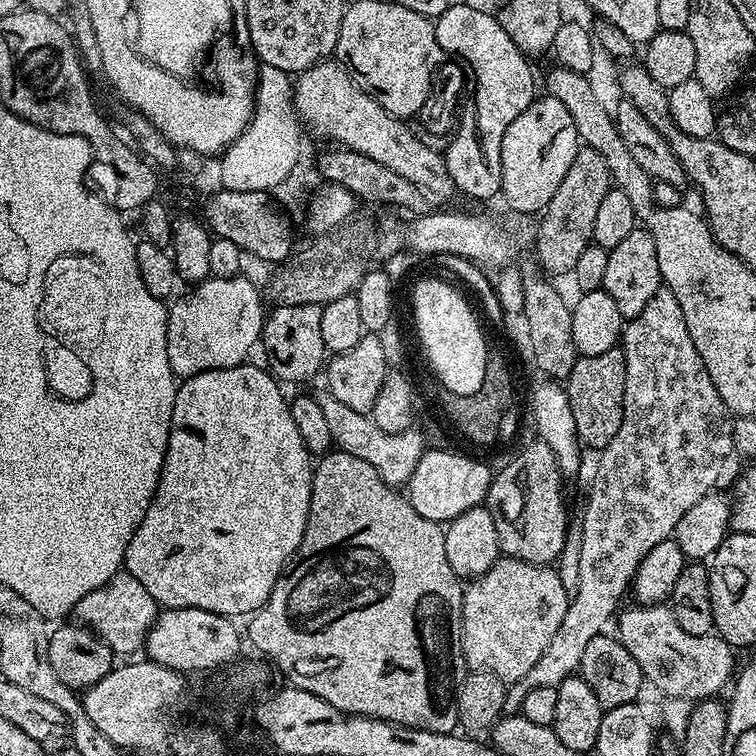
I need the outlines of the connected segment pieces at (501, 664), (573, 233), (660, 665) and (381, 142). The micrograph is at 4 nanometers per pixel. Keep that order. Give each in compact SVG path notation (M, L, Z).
M501 558L486 574L475 577L464 589L462 606L462 642L464 643L464 662L473 672L494 674L511 686L534 667L534 662L542 658L542 650L554 638L554 633L566 618L570 592L564 589L564 580L555 572L555 567L531 564L525 560Z
M577 148L574 162L570 162L570 170L566 170L566 178L562 178L562 186L554 190L554 198L550 198L545 206L539 217L540 225L536 228L534 256L545 273L571 273L582 250L593 243L594 217L598 214L598 205L602 203L602 198L606 198L611 187L612 174L606 166L606 158L602 158L602 154L598 154L598 150L593 148Z
M636 602L633 605L633 608L625 607L619 613L618 639L622 642L622 646L626 646L626 650L630 650L630 654L634 654L634 662L638 662L638 666L644 672L645 681L649 685L653 684L664 698L682 698L699 702L719 697L724 683L726 688L734 676L732 645L715 634L707 636L686 634L686 630L678 626L678 618L674 618L667 603Z
M335 59L321 60L313 68L308 68L295 77L292 103L296 106L299 123L307 131L309 128L314 135L321 136L324 140L332 140L328 142L333 145L349 148L358 154L366 154L366 158L374 158L374 162L382 162L382 166L394 170L394 174L402 174L402 178L406 178L406 182L414 182L414 186L418 186L421 195L427 199L429 196L436 202L444 202L454 196L450 170L446 170L443 155L430 150L419 135L415 136L404 125L407 123L401 117L391 116L389 112L382 110L382 106L378 106L378 102L374 102L374 98L370 98L370 94L366 94L366 90L357 86L350 78L348 71Z

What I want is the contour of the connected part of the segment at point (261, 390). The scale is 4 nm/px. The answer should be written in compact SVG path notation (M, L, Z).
M245 362L229 368L211 368L202 374L194 374L179 381L174 398L172 429L166 446L166 458L154 484L156 493L138 530L134 530L134 538L130 538L130 546L126 546L123 567L123 571L134 574L134 578L142 582L146 594L150 594L150 598L154 598L157 605L164 608L197 608L233 618L241 618L240 616L244 615L247 617L258 611L266 602L266 598L270 598L274 582L278 582L280 577L280 571L288 565L288 559L296 553L302 542L312 497L314 457L302 442L298 426L294 426L292 410L286 396L284 400L285 389L267 367L259 368L252 363Z

